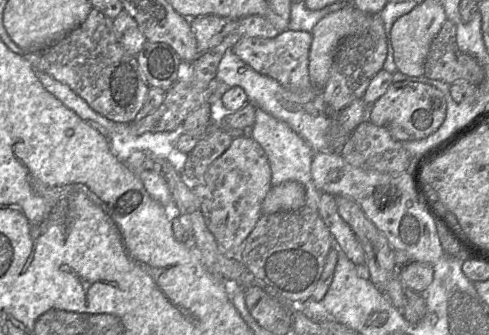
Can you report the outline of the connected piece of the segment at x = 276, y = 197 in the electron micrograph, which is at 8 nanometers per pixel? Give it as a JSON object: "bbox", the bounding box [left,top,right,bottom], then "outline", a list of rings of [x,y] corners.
{"bbox":[262,181,305,215],"outline":[[[287,181],[272,186],[265,196],[262,205],[262,215],[280,211],[297,210],[305,206],[305,188],[296,181]]]}

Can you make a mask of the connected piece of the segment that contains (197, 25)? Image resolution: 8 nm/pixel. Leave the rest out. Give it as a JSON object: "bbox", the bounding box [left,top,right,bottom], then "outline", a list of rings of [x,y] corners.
{"bbox":[191,15,240,53],"outline":[[[205,15],[194,18],[191,29],[197,40],[199,53],[219,45],[238,25],[240,19]]]}

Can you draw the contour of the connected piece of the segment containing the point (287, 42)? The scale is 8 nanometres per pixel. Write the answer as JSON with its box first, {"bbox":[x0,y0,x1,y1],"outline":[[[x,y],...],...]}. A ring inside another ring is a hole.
{"bbox":[233,30,312,90],"outline":[[[284,30],[275,38],[250,37],[233,46],[233,52],[256,72],[275,79],[290,90],[307,90],[312,85],[309,78],[309,54],[312,35],[306,31]]]}

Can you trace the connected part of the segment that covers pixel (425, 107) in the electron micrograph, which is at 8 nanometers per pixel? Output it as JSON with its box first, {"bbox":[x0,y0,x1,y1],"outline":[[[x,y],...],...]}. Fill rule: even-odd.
{"bbox":[367,82,446,142],"outline":[[[393,82],[385,94],[369,106],[367,120],[385,127],[399,142],[417,141],[435,133],[446,117],[446,100],[437,88],[418,82]]]}

